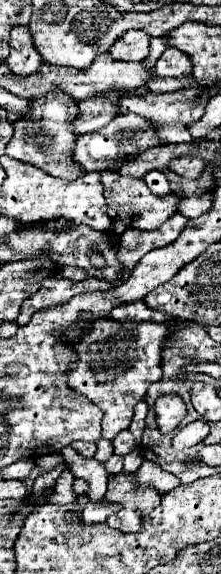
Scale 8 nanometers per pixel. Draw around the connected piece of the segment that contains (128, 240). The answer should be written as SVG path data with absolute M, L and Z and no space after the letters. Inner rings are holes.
M174 213L166 223L156 231L140 231L140 229L126 229L120 235L118 247L118 261L122 263L122 273L130 275L138 261L152 249L166 247L168 243L176 241L182 229L186 227L188 219L184 215Z

